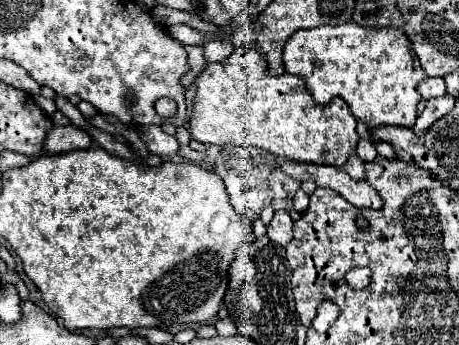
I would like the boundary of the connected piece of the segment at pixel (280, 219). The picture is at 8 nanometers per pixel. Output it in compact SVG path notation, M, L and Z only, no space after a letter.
M278 210L268 224L268 238L280 246L286 246L292 240L292 218L286 210Z

